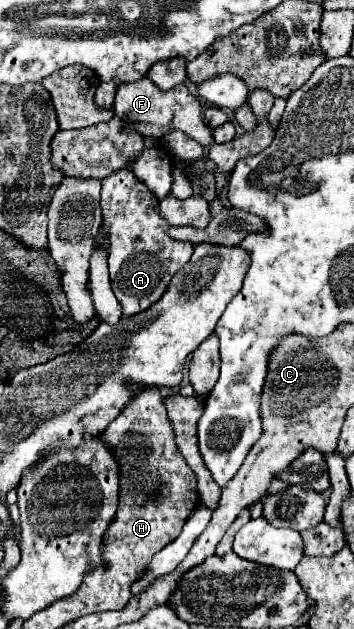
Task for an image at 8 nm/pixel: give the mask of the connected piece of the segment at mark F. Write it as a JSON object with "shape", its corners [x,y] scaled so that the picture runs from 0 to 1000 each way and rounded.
{"shape":[[[418,124],[384,127],[373,134],[333,134],[328,137],[328,156],[322,156],[322,181],[345,188],[350,197],[373,200],[395,216],[407,219],[458,219],[480,207],[514,207],[525,216],[548,219],[576,235],[593,235],[605,229],[599,203],[588,203],[571,191],[571,169],[554,153],[537,149],[537,143],[514,134],[508,140],[486,140],[475,146],[458,146],[429,134]]]}

